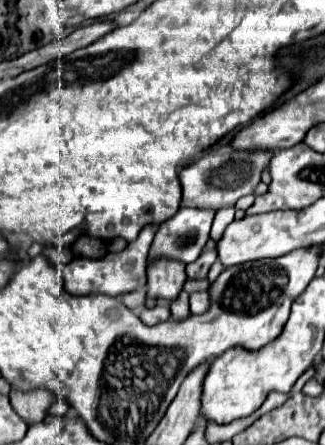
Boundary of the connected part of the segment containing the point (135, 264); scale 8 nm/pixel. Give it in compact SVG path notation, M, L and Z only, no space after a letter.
M149 225L149 227L143 227L141 233L137 235L137 239L129 241L127 247L123 251L119 251L119 253L107 253L107 255L103 255L99 259L75 257L71 263L61 267L61 275L63 275L67 291L73 293L73 295L97 295L97 293L103 293L103 295L117 297L119 293L129 293L135 287L145 285L145 281L147 281L147 275L145 275L147 253L149 253L153 235L155 235L155 227Z

